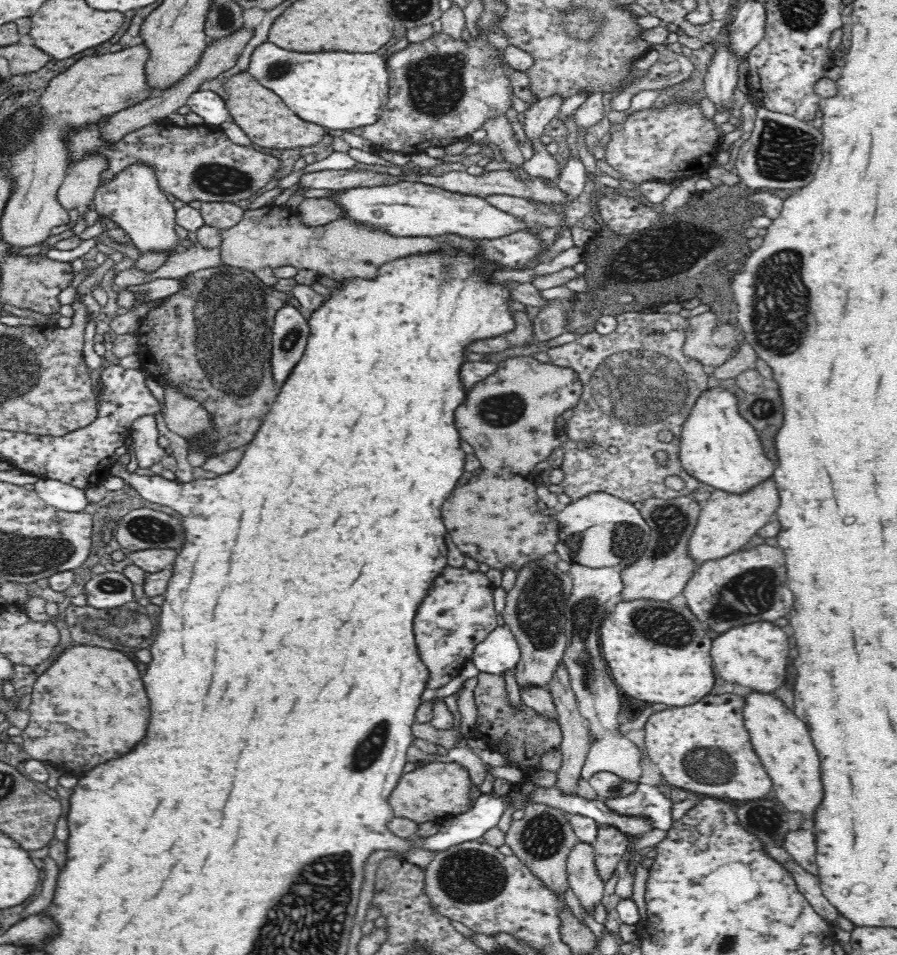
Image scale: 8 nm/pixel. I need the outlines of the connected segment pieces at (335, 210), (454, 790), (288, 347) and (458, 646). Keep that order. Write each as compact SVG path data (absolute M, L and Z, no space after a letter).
M305 198L297 210L304 226L322 226L345 218L344 211L327 198Z
M432 761L423 767L417 766L411 772L403 773L396 788L389 794L388 802L394 817L409 818L416 825L425 822L441 825L458 813L470 810L470 792L474 784L470 781L470 772L455 762Z
M286 303L275 312L272 325L272 351L270 364L272 377L281 386L302 358L308 343L309 320L296 306Z
M447 565L441 576L431 587L430 596L422 602L414 626L416 642L422 661L430 669L428 689L443 688L452 680L452 674L471 658L474 648L490 631L498 628L497 613L494 609L494 587L486 574L470 572L465 567Z

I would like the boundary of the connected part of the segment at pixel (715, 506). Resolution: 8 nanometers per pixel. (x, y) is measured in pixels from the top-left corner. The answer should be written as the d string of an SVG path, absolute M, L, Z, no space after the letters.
M772 478L760 482L742 494L715 489L710 497L701 503L700 516L688 542L690 557L699 567L704 562L720 560L740 551L757 530L766 526L766 522L770 522L778 504L780 504L780 496L776 482Z

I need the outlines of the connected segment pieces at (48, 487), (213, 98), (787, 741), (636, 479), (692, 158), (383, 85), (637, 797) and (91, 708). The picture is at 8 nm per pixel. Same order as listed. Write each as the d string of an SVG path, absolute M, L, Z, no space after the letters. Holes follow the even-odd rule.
M39 479L35 491L43 501L55 509L66 512L82 512L88 506L84 488L76 488L58 480Z
M198 90L187 99L187 106L204 119L206 126L218 127L229 117L225 100L210 90Z
M753 691L744 701L744 726L748 729L755 753L761 758L774 784L779 802L788 812L800 812L806 820L814 820L814 812L824 798L824 788L820 778L820 758L806 724L798 720L773 694Z
M658 311L651 313L625 312L616 315L615 318L617 327L613 332L603 336L595 330L590 331L588 334L579 335L574 342L547 350L547 354L550 357L550 363L575 370L583 384L581 399L572 408L573 417L567 420L567 426L562 430L563 434L568 434L574 442L588 438L582 434L590 434L590 426L592 426L594 418L584 418L584 416L602 410L604 414L612 416L614 420L628 424L628 426L624 426L626 436L630 436L630 438L636 436L636 440L632 438L624 446L620 444L616 454L612 455L608 451L606 456L598 454L598 458L588 458L592 454L592 452L588 452L588 448L574 450L570 446L568 450L565 450L562 460L561 469L564 471L564 479L560 486L572 501L584 498L592 492L604 492L632 504L654 497L669 499L676 498L682 493L692 493L696 488L700 488L700 481L690 476L680 463L680 435L687 415L690 414L697 398L708 389L708 374L704 372L704 365L700 361L690 358L684 353L688 321L678 313L660 313ZM658 450L667 452L668 460L665 465L658 463L654 457ZM668 476L680 476L684 480L683 492L672 490L664 485L664 480Z
M670 104L662 110L652 106L630 114L620 124L612 124L605 161L622 174L620 181L630 187L650 181L676 184L693 174L706 175L717 152L722 149L726 129L728 127L724 125L716 126L712 119L705 119L700 105Z
M266 41L252 51L247 72L259 84L274 90L302 120L316 123L336 134L374 124L384 114L389 96L386 62L378 54L306 54L290 52Z
M640 783L628 796L603 801L618 814L648 817L654 829L668 831L672 827L672 799L662 795L658 787Z
M74 644L66 648L54 664L38 676L31 696L29 721L20 732L23 738L21 750L34 760L50 761L61 770L73 771L77 775L92 770L92 766L128 754L144 738L150 720L146 688L136 664L122 652L94 648L92 644Z

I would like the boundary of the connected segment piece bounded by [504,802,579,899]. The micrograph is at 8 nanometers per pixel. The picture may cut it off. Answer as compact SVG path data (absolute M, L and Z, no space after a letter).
M528 802L524 808L524 817L512 821L505 834L504 844L508 844L524 865L542 879L546 887L556 891L560 899L569 888L567 881L567 860L570 851L578 844L579 838L574 833L568 820L568 813L560 808L552 808L547 804Z

